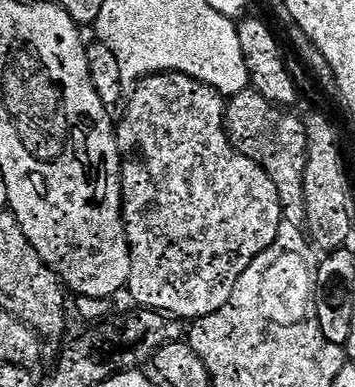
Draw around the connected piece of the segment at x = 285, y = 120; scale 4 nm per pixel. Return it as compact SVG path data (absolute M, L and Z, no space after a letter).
M252 88L232 95L225 107L225 124L233 145L252 162L264 168L277 190L280 186L285 186L281 176L291 176L289 172L295 172L293 160L305 156L305 128L302 119L292 118L289 114L292 113L273 105Z

